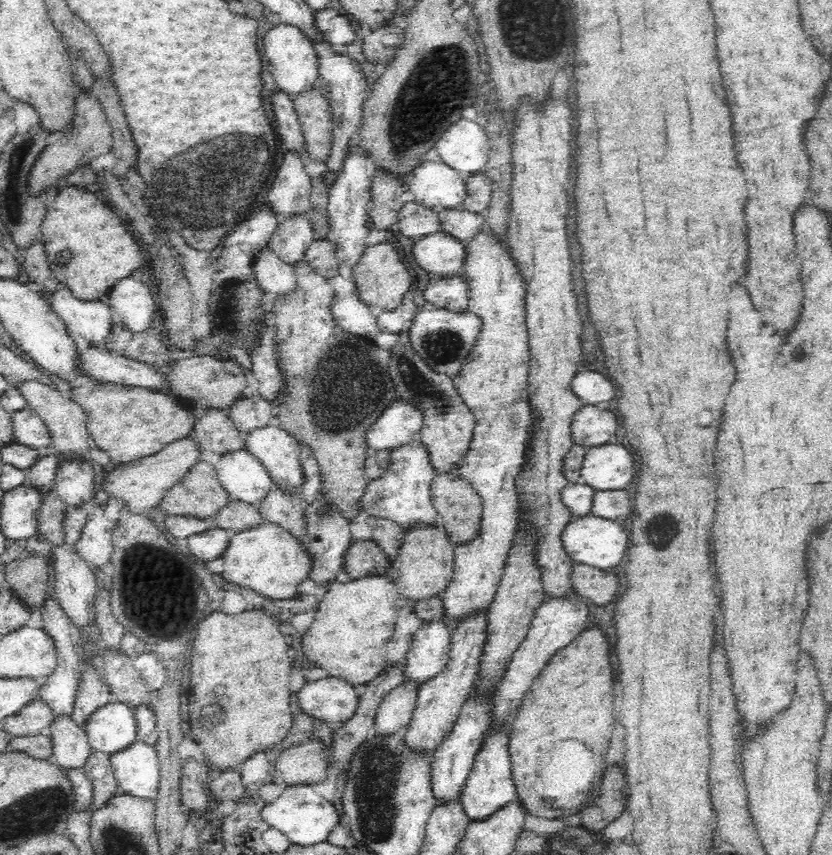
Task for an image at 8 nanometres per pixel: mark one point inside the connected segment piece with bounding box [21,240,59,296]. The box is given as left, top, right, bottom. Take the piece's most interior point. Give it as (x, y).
(36, 269)

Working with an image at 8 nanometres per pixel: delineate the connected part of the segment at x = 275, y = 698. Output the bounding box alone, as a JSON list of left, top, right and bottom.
[187,608,295,800]

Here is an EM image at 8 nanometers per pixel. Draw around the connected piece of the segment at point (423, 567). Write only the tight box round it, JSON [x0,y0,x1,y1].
[391,522,455,600]

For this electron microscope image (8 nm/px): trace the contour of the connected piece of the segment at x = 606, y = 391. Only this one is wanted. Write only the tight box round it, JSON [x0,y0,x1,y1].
[571,370,616,406]

